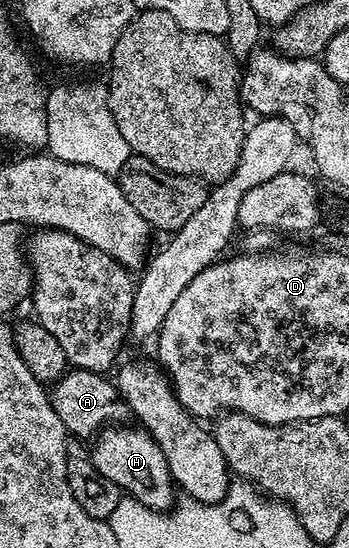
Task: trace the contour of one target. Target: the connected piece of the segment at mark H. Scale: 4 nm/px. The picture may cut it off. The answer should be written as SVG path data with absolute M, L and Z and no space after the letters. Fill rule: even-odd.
M110 425L97 432L91 443L95 469L99 469L103 477L115 481L115 485L119 485L128 498L156 511L168 512L175 503L175 484L162 449L140 426L125 426L129 425Z

